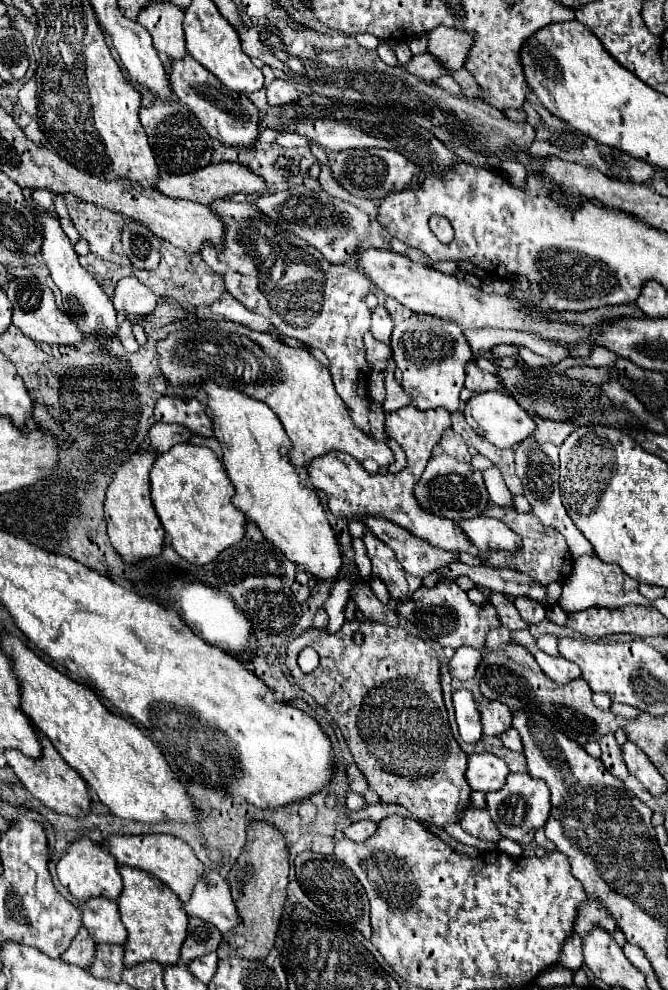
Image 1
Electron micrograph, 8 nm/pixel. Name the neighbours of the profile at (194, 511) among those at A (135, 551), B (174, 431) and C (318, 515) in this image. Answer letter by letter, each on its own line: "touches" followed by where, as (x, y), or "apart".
A: touches (153, 503)
B: touches (171, 447)
C: touches (234, 491)

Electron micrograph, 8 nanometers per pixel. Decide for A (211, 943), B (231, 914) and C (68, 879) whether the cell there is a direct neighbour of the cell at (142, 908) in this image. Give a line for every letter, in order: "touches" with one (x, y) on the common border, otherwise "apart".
A: touches (184, 940)
B: touches (184, 910)
C: touches (121, 882)

